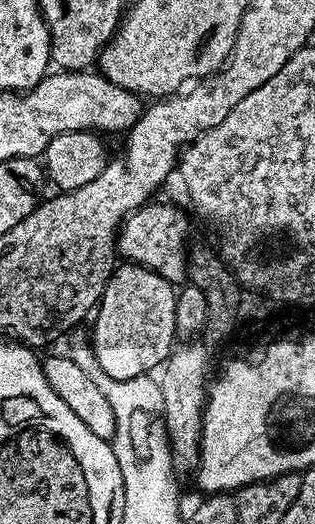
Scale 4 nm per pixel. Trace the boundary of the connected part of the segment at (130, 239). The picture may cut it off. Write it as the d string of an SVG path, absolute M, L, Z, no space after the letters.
M147 203L131 213L118 230L116 249L127 262L143 265L153 273L160 274L165 281L178 283L186 277L187 250L182 249L186 237L186 217L174 205L154 205Z

